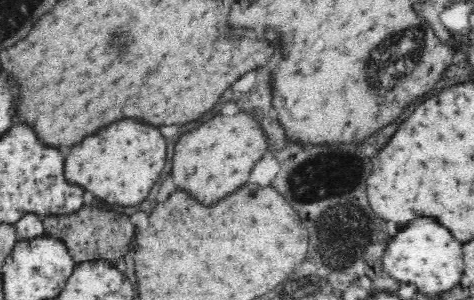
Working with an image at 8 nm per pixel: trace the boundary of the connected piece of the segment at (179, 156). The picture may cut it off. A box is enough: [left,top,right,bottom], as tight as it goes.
[173,113,269,205]

